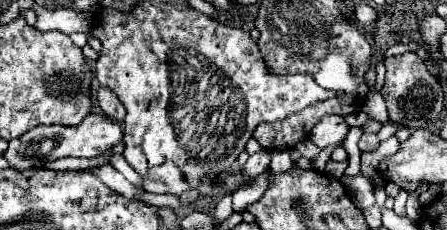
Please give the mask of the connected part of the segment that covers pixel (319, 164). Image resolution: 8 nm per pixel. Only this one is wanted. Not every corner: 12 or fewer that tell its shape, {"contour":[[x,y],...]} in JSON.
{"contour":[[340,146],[322,149],[312,161],[313,169],[322,172],[333,150]]}

